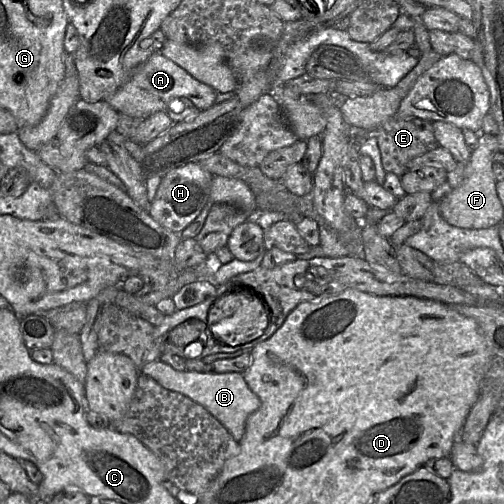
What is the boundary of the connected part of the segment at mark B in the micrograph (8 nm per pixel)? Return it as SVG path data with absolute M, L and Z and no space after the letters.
M155 360L146 364L140 370L140 374L151 377L165 389L178 392L202 406L227 429L237 442L244 436L248 417L261 406L259 397L251 391L241 373L177 371L160 360Z

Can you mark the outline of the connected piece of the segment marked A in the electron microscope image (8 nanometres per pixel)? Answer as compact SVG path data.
M155 52L126 83L105 97L105 100L119 113L145 119L158 112L167 113L174 99L187 99L201 112L208 110L216 103L217 94L212 87L196 80L177 64Z

